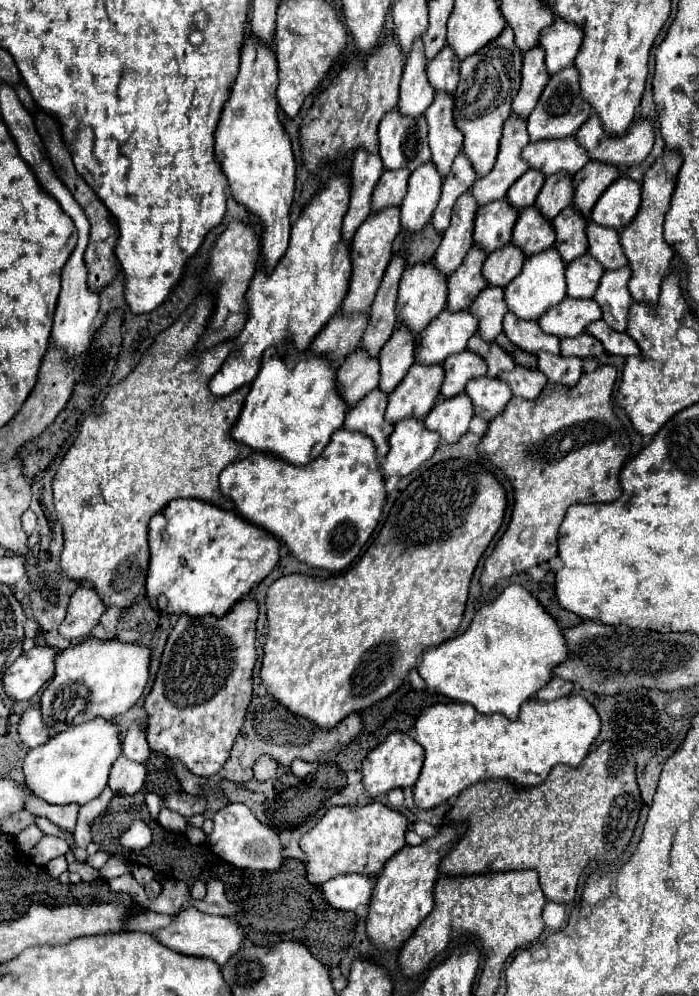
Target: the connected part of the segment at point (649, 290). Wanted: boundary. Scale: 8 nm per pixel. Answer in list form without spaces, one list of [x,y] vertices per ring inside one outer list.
[[[677,150],[659,156],[651,164],[651,168],[643,176],[643,184],[641,184],[643,200],[641,200],[639,212],[633,218],[633,222],[621,230],[621,246],[633,268],[633,276],[629,280],[629,290],[631,290],[633,300],[637,300],[637,302],[655,304],[655,300],[659,298],[661,282],[663,282],[663,278],[669,270],[671,258],[673,258],[673,248],[669,248],[669,244],[665,244],[667,240],[663,236],[663,220],[665,220],[665,214],[671,204],[671,194],[675,190],[679,168],[681,168],[681,156],[677,154]]]

